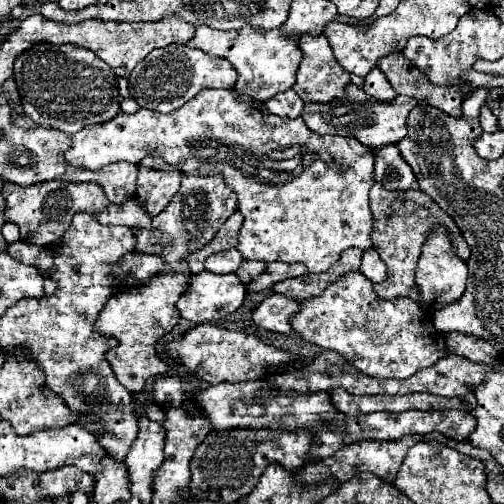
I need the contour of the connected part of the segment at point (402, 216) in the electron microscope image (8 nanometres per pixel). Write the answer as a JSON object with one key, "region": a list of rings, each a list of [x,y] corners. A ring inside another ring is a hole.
{"region":[[[373,184],[371,192],[369,192],[369,206],[371,206],[371,212],[373,212],[373,222],[375,222],[375,228],[373,228],[373,234],[371,234],[373,248],[377,250],[377,254],[381,256],[381,260],[387,266],[387,278],[379,284],[373,284],[375,294],[381,300],[395,300],[399,296],[411,298],[413,302],[417,302],[419,308],[423,308],[421,306],[421,292],[417,288],[405,288],[405,282],[415,280],[415,268],[417,268],[417,260],[419,260],[419,254],[421,254],[419,250],[425,242],[427,232],[435,224],[445,226],[453,236],[453,244],[457,248],[457,254],[463,260],[467,260],[469,254],[471,254],[469,244],[465,242],[465,238],[463,238],[461,230],[457,228],[457,224],[453,222],[453,218],[449,214],[445,214],[423,190],[391,192],[391,190],[383,190],[379,184]]]}

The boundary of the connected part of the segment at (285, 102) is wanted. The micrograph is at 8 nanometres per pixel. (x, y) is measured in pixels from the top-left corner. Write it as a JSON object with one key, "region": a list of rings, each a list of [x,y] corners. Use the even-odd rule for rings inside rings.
{"region":[[[285,90],[285,92],[279,92],[277,96],[269,98],[269,100],[265,102],[265,108],[267,108],[271,114],[277,114],[277,116],[297,118],[297,116],[301,116],[303,104],[305,104],[305,102],[297,96],[295,90]]]}

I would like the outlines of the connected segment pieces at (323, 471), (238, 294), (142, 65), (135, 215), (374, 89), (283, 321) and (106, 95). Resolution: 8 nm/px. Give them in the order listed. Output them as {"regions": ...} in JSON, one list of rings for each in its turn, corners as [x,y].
{"regions":[[[[403,436],[401,440],[397,442],[379,442],[379,440],[361,440],[361,442],[355,442],[355,444],[349,444],[341,450],[337,450],[331,458],[319,462],[319,464],[309,464],[305,466],[301,472],[299,472],[299,480],[303,484],[315,484],[315,482],[321,482],[325,478],[331,478],[335,476],[339,482],[345,482],[349,478],[353,478],[355,474],[361,474],[361,472],[373,472],[377,474],[381,480],[385,482],[393,482],[395,480],[395,474],[407,454],[407,450],[415,444],[415,438],[413,436]]],[[[203,270],[191,278],[191,290],[183,292],[177,310],[193,324],[219,320],[235,312],[245,300],[245,284],[237,274],[213,274]]],[[[169,44],[149,52],[149,56],[141,60],[137,68],[133,68],[129,76],[129,92],[141,108],[169,114],[187,104],[203,88],[233,88],[235,78],[237,72],[227,60],[213,58],[203,50],[195,50],[183,44]]],[[[131,194],[123,204],[109,204],[97,220],[107,226],[123,224],[133,228],[151,228],[151,216],[145,208],[145,202],[139,200],[137,194]]],[[[373,68],[373,72],[369,72],[369,76],[365,76],[363,90],[379,102],[387,102],[397,96],[397,92],[391,88],[389,80],[385,78],[385,74],[379,68]]],[[[269,294],[253,312],[253,320],[257,326],[271,330],[271,332],[281,332],[281,334],[293,334],[293,328],[289,324],[291,312],[297,310],[297,302],[281,296],[281,294]]],[[[33,44],[21,56],[17,56],[13,78],[17,82],[23,112],[37,126],[75,134],[89,124],[113,120],[121,112],[119,86],[113,68],[87,48],[75,44]]]]}

